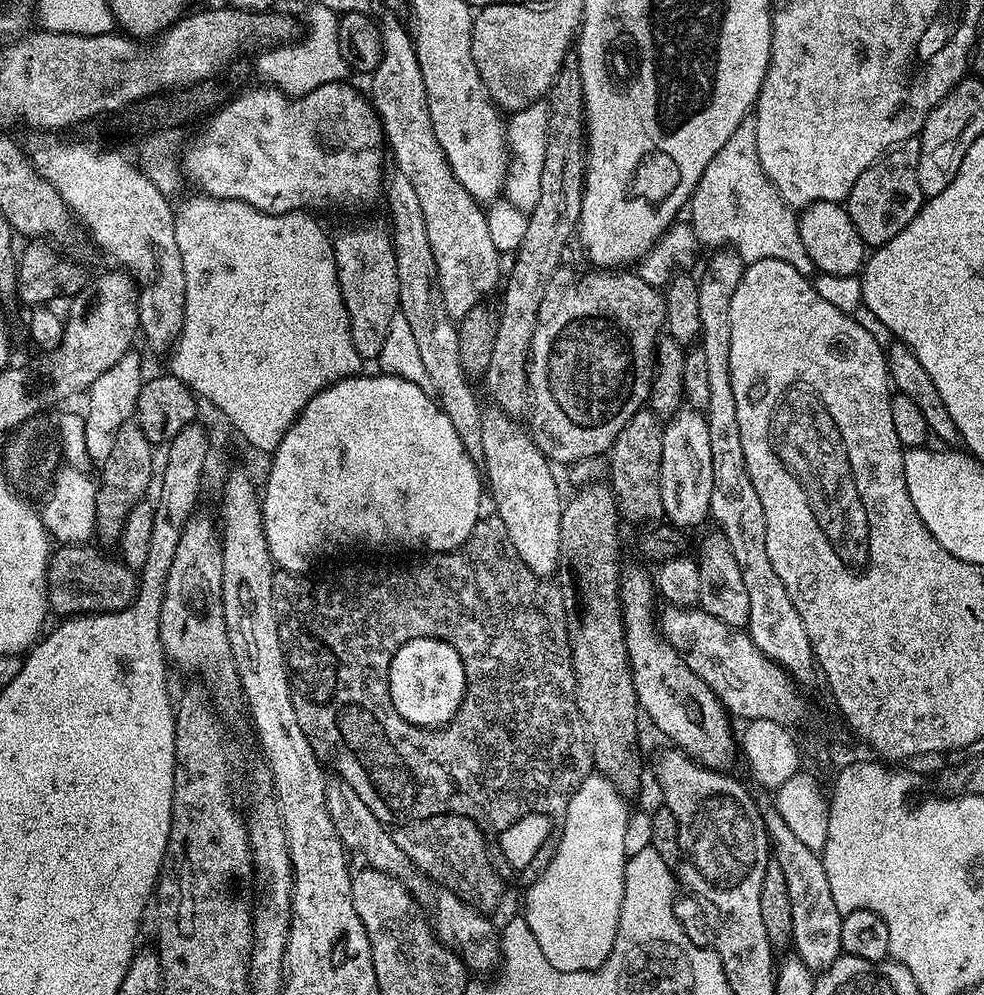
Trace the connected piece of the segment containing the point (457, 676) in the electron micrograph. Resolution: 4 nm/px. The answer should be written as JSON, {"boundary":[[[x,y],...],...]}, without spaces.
{"boundary":[[[435,636],[405,640],[397,647],[392,659],[388,686],[392,689],[394,710],[398,710],[402,718],[410,722],[443,721],[444,708],[459,708],[466,691],[466,673],[460,652],[454,650],[452,644],[437,640]]]}

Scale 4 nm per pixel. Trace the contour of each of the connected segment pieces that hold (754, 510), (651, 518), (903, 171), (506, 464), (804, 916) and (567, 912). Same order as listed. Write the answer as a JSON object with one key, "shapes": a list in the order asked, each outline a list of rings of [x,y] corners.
{"shapes":[[[[716,250],[711,253],[712,257],[708,260],[708,265],[704,268],[704,273],[698,276],[698,309],[701,314],[701,328],[699,333],[699,343],[706,354],[707,377],[710,378],[710,402],[706,415],[708,418],[708,429],[710,430],[710,462],[714,462],[714,490],[710,494],[710,516],[714,521],[715,527],[726,534],[726,542],[730,542],[730,550],[734,550],[734,558],[738,561],[738,570],[742,570],[742,582],[746,585],[746,594],[750,597],[750,618],[746,625],[746,631],[749,638],[754,642],[754,646],[758,646],[758,650],[762,650],[762,654],[766,654],[775,664],[779,664],[797,685],[804,686],[815,678],[818,673],[818,665],[816,657],[812,651],[812,643],[808,637],[806,626],[802,626],[802,618],[798,618],[798,610],[794,610],[794,602],[790,602],[790,594],[786,594],[786,586],[782,586],[782,578],[778,578],[778,574],[774,574],[774,566],[770,566],[770,558],[766,555],[766,520],[762,514],[762,498],[758,498],[758,490],[754,490],[754,482],[750,482],[750,474],[746,470],[746,458],[742,458],[742,436],[738,430],[738,418],[736,417],[736,407],[734,406],[734,390],[730,390],[730,298],[733,297],[734,290],[738,286],[738,282],[742,278],[746,267],[743,260],[731,250]]],[[[641,410],[632,415],[630,422],[626,422],[626,426],[622,426],[618,438],[612,443],[610,487],[616,496],[619,515],[625,521],[633,520],[636,524],[652,526],[665,519],[662,490],[660,489],[663,433],[664,424],[661,417],[651,410]]],[[[919,139],[901,140],[875,160],[854,182],[846,207],[865,245],[890,242],[924,207],[925,195],[918,182]]],[[[495,406],[483,409],[482,443],[485,458],[482,472],[486,484],[492,487],[492,500],[496,503],[495,515],[506,526],[510,542],[518,550],[522,562],[542,578],[551,577],[552,571],[562,564],[560,550],[560,509],[562,495],[556,485],[553,465],[538,450],[531,435],[519,428],[513,417]]],[[[771,795],[758,796],[756,807],[763,820],[764,829],[770,843],[772,858],[778,862],[785,875],[786,890],[790,897],[791,943],[796,955],[814,974],[828,969],[843,953],[841,946],[841,922],[843,913],[834,905],[830,882],[827,881],[823,857],[808,846],[803,845],[794,834],[794,830],[786,825],[781,812],[774,805]]],[[[587,776],[563,812],[560,845],[552,861],[528,888],[522,909],[524,921],[534,930],[546,962],[558,970],[592,972],[614,950],[624,893],[628,804],[606,776]]]]}

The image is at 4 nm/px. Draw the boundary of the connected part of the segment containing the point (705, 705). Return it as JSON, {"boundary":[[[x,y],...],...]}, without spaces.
{"boundary":[[[640,568],[628,569],[623,573],[620,583],[621,612],[624,618],[624,637],[627,656],[631,662],[632,681],[634,682],[639,709],[649,716],[651,722],[670,740],[677,749],[691,756],[706,768],[725,771],[738,754],[736,734],[732,732],[730,714],[720,699],[710,690],[706,682],[698,678],[684,663],[681,656],[670,647],[658,629],[652,608],[656,599],[655,583],[650,572]]]}

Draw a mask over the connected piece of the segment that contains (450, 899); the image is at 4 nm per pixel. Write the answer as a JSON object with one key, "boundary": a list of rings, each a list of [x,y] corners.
{"boundary":[[[332,778],[327,781],[324,805],[345,849],[352,851],[353,848],[354,851],[361,852],[368,859],[365,860],[367,867],[376,868],[380,872],[390,874],[396,880],[401,880],[417,904],[423,907],[433,932],[446,947],[459,954],[469,971],[491,973],[499,965],[502,957],[498,928],[484,917],[487,915],[477,905],[467,904],[456,892],[451,892],[439,882],[433,882],[412,863],[410,858],[406,858],[406,854],[398,850],[398,842],[394,842],[385,821],[379,820],[374,815],[370,806],[362,802],[360,795],[345,780]]]}

